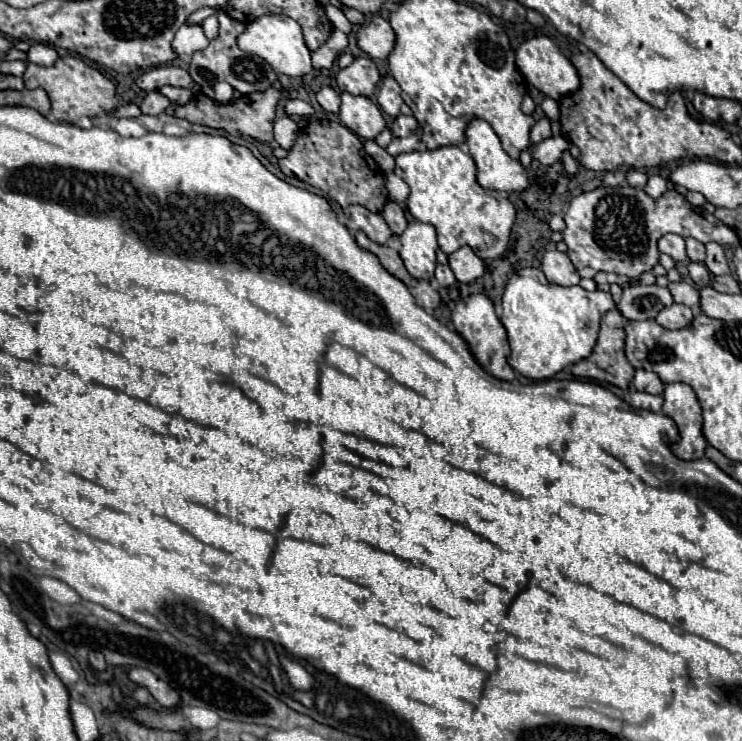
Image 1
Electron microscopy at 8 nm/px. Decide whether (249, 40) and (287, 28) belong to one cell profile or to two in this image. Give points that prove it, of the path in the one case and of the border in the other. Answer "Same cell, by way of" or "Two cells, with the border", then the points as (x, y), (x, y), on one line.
Same cell, by way of (279, 39)

